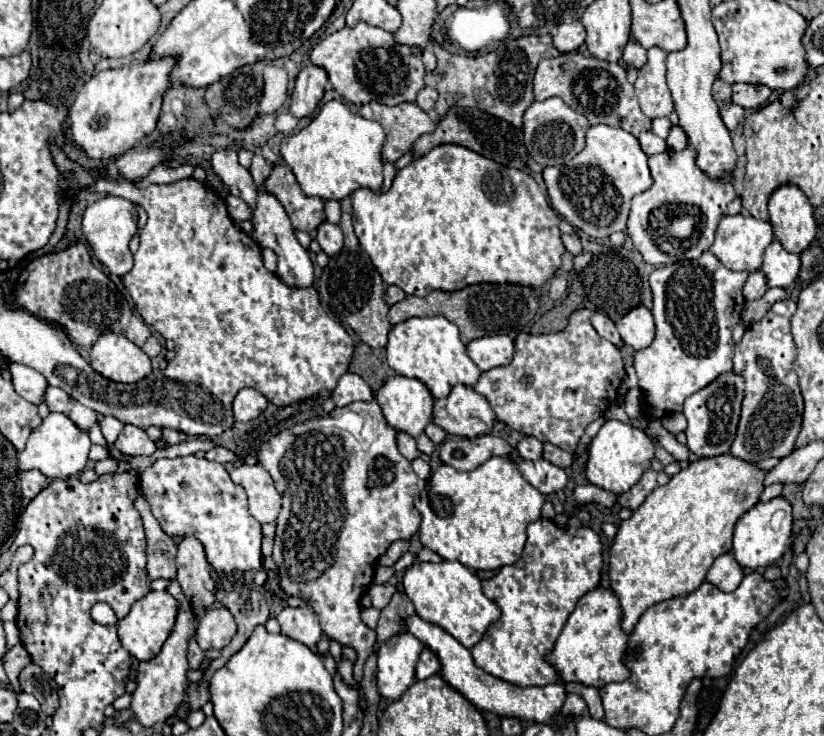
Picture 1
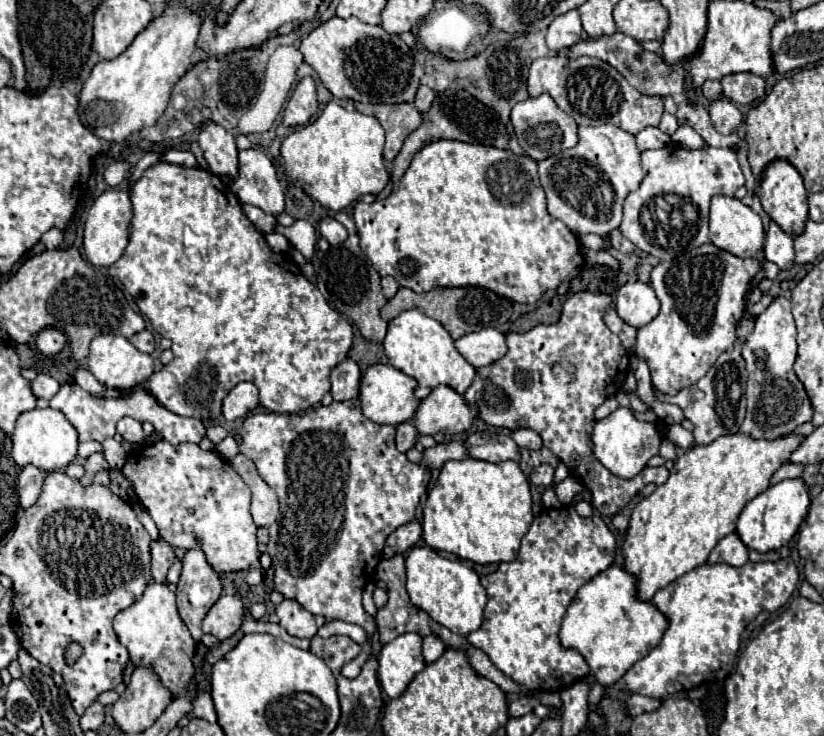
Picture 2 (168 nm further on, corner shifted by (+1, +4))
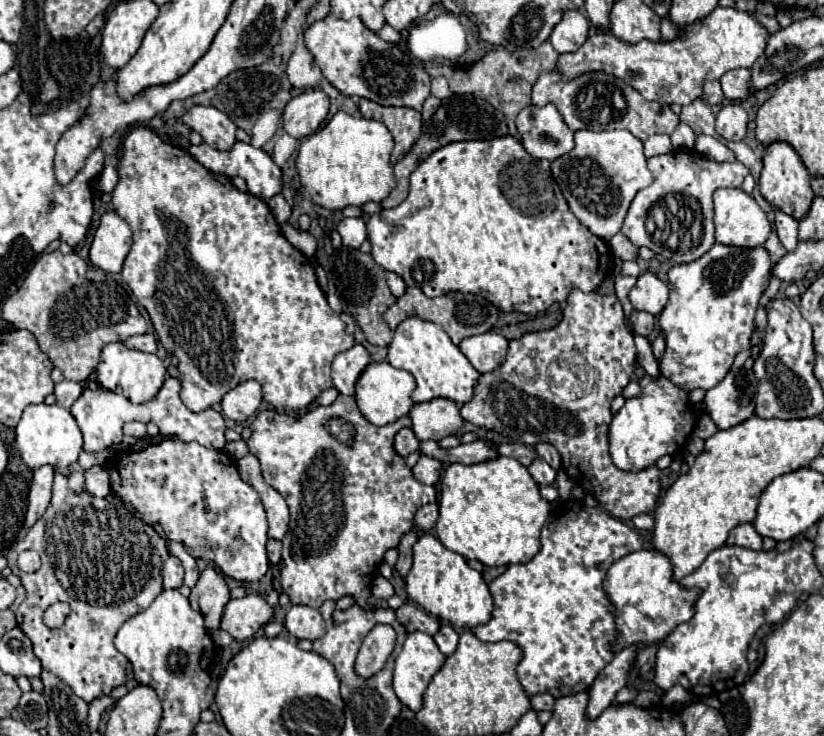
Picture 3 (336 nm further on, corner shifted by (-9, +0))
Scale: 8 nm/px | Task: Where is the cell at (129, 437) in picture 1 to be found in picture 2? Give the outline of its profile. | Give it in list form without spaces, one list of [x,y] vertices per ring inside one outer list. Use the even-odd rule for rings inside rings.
[[[124,417],[118,421],[118,433],[122,435],[122,439],[126,439],[128,443],[140,443],[144,441],[144,431],[142,431],[142,423],[132,419],[132,417]]]

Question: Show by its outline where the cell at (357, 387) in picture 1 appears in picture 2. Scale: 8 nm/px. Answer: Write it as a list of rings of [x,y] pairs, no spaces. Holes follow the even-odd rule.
[[[344,359],[330,375],[332,383],[332,397],[334,401],[346,401],[356,399],[360,395],[360,369],[352,359]]]

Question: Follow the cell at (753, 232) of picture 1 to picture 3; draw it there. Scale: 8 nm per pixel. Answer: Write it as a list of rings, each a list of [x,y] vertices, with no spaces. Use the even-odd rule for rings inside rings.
[[[718,189],[714,193],[714,225],[716,241],[736,247],[760,247],[772,231],[766,213],[760,209],[754,197],[744,193],[742,189]]]

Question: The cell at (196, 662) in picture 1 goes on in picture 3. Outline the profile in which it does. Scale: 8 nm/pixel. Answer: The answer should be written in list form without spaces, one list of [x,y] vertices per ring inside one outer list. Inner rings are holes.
[[[208,565],[190,593],[190,605],[204,615],[204,623],[208,631],[216,631],[220,627],[220,619],[226,603],[230,601],[228,585],[218,569]]]

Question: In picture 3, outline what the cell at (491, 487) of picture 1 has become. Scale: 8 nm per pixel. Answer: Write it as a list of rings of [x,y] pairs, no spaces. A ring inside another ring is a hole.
[[[502,455],[478,465],[450,463],[442,473],[442,491],[438,503],[440,517],[436,521],[436,535],[442,545],[466,559],[478,559],[488,567],[530,561],[540,549],[540,531],[550,513],[550,503],[538,493],[538,485],[528,469],[512,457]]]

